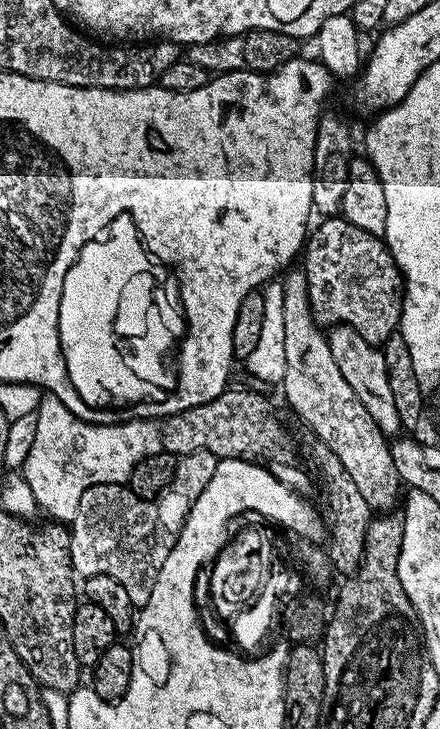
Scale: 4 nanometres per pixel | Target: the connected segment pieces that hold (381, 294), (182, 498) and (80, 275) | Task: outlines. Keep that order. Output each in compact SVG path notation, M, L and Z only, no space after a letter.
M324 218L321 224L311 229L306 240L306 247L302 252L302 270L306 274L306 286L310 294L312 316L321 326L335 326L348 324L366 342L383 346L400 327L400 312L404 309L404 277L396 259L390 254L383 239L366 230L358 230L348 220L343 218Z
M194 450L176 461L174 490L166 489L155 500L140 500L131 488L123 484L95 484L82 494L76 517L70 522L70 554L72 570L77 577L87 578L106 574L118 578L130 594L130 602L137 609L150 602L150 590L162 570L162 562L176 544L176 538L184 529L184 521L192 504L198 502L198 494L206 490L218 457L210 450Z
M131 215L116 216L107 224L106 232L107 234L91 240L84 247L78 259L70 266L70 270L62 282L60 317L58 318L60 348L64 351L64 361L68 367L68 381L74 386L74 390L81 400L85 400L86 403L95 407L103 408L108 414L132 414L137 411L135 406L107 404L104 408L104 402L128 402L128 400L136 400L136 398L143 398L144 400L144 391L148 388L148 384L140 384L140 380L132 380L132 384L130 384L130 376L128 376L128 380L120 380L120 382L114 382L114 380L100 382L100 340L108 340L108 338L104 338L106 330L100 324L100 314L106 314L108 318L110 318L110 310L112 310L112 313L118 314L116 299L122 298L128 284L133 283L137 278L143 277L140 275L147 270L150 256Z

